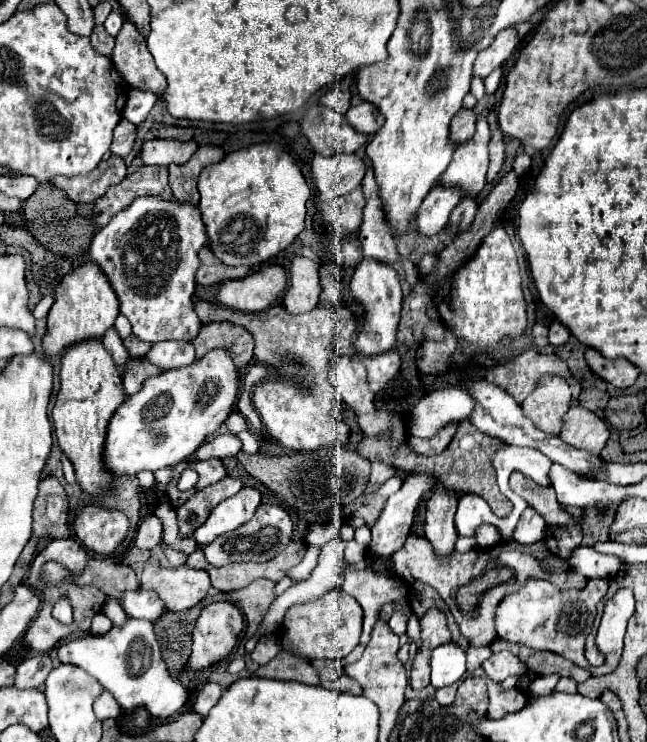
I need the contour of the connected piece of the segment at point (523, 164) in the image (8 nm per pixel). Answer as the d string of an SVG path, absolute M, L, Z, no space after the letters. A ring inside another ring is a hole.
M518 153L516 155L516 159L514 159L514 173L516 175L524 175L528 169L530 169L530 163L532 163L532 159L530 159L530 155L526 155L526 153Z

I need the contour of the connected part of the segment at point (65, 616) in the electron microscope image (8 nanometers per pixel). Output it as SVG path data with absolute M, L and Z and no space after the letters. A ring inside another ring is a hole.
M62 595L62 597L58 599L58 603L54 605L54 609L52 609L52 617L54 617L54 619L60 619L60 621L66 621L66 623L72 621L70 601L66 599L66 595Z

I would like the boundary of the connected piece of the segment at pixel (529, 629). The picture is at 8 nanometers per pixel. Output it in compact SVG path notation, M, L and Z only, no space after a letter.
M532 579L528 581L520 591L504 597L504 601L496 609L496 631L498 637L520 643L532 649L544 649L554 651L578 667L590 669L592 675L610 673L616 665L602 665L592 667L584 657L584 643L590 635L594 617L596 617L596 603L600 603L606 595L608 579L590 579L584 589L558 589L556 585Z

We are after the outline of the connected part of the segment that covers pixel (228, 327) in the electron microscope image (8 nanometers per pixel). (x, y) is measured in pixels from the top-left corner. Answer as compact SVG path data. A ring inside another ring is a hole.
M232 323L202 325L198 337L192 343L196 347L196 359L202 359L208 351L214 349L228 351L234 357L238 373L242 373L248 367L248 361L252 361L252 349L254 349L252 335L244 327Z

